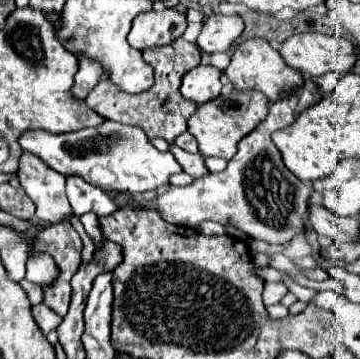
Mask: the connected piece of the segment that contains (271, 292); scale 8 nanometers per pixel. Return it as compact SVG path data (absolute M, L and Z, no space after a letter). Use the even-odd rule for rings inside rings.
M272 282L272 284L266 284L264 286L264 304L270 306L270 304L278 304L282 300L282 296L288 294L288 288L284 284L278 284L278 282Z

